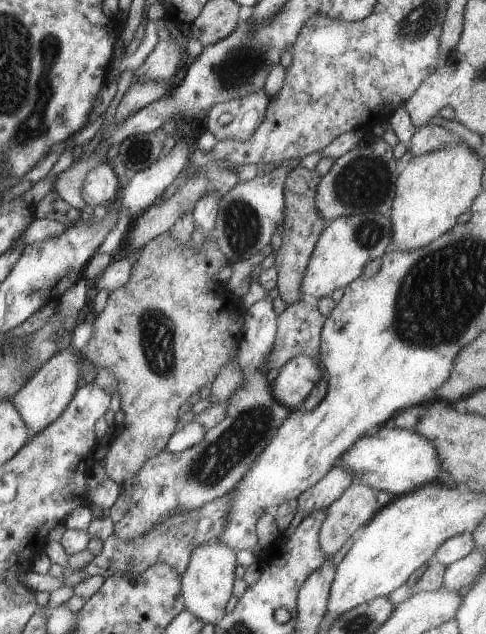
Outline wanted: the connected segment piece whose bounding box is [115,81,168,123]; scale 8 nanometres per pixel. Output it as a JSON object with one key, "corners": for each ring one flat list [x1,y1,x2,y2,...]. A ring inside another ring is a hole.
{"corners":[[139,81,125,92,115,113,115,121,120,123,122,119,127,119,136,111,142,110,151,102,160,100,166,92,168,83]]}

